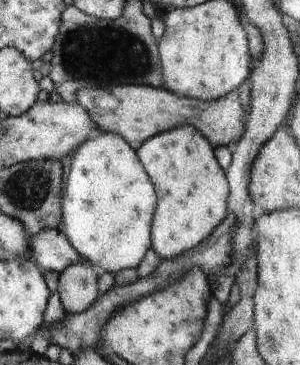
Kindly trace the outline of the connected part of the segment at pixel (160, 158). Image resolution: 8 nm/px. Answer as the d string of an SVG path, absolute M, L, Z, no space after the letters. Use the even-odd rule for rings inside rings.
M180 125L150 137L135 151L156 187L156 219L151 247L163 259L175 258L204 241L228 215L230 188L213 145L194 126Z

